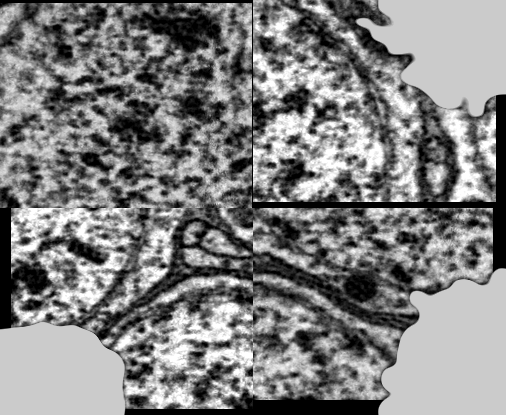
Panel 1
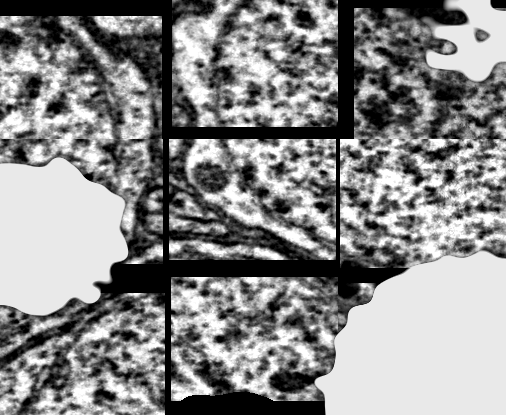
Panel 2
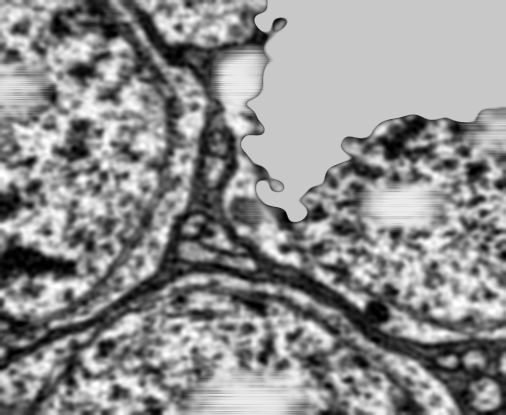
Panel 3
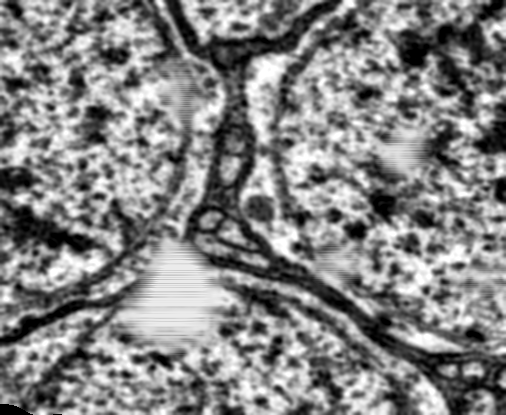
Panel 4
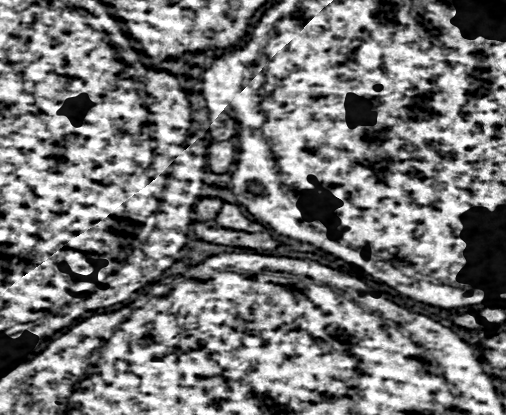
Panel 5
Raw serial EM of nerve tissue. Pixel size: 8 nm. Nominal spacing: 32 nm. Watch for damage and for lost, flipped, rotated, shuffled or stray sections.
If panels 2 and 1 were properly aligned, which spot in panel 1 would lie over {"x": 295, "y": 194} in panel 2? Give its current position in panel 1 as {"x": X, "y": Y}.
{"x": 303, "y": 220}

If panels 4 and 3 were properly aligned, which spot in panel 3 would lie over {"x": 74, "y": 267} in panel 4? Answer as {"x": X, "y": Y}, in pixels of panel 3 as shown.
{"x": 59, "y": 293}

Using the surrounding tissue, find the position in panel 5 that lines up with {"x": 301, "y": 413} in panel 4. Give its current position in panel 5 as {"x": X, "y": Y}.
{"x": 329, "y": 386}

